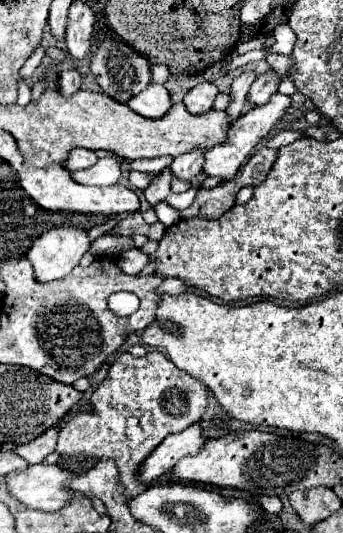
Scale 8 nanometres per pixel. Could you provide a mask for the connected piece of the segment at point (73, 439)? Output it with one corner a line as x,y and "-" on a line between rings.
122,352
110,364
108,374
102,380
102,384
94,390
94,394
90,398
90,410
78,412
74,418
70,418
66,422
66,426
60,432
56,450
62,452
64,456
80,458
80,460
84,460
88,456
94,456
98,460
112,458
116,462
116,466
118,466
120,480
124,482
124,488
128,490
128,496
134,498
134,496
144,492
144,486
136,478
140,462
144,462
144,458
168,434
178,434
182,430
186,430
188,426
196,424
202,418
202,414
204,414
206,406
208,406
208,394
210,394
210,390
204,384
200,384
200,380
196,380
190,374
186,374
184,370
176,368
176,364
172,360
168,360
162,352
148,352
142,358
134,358
132,354

